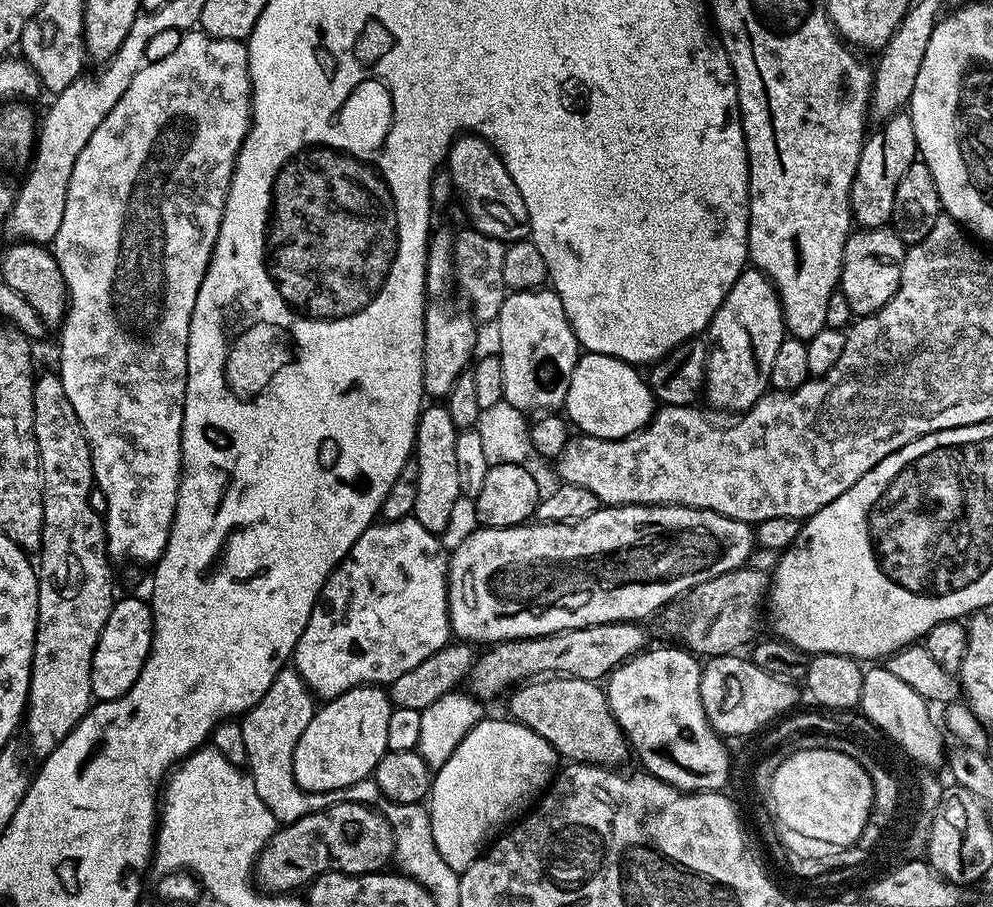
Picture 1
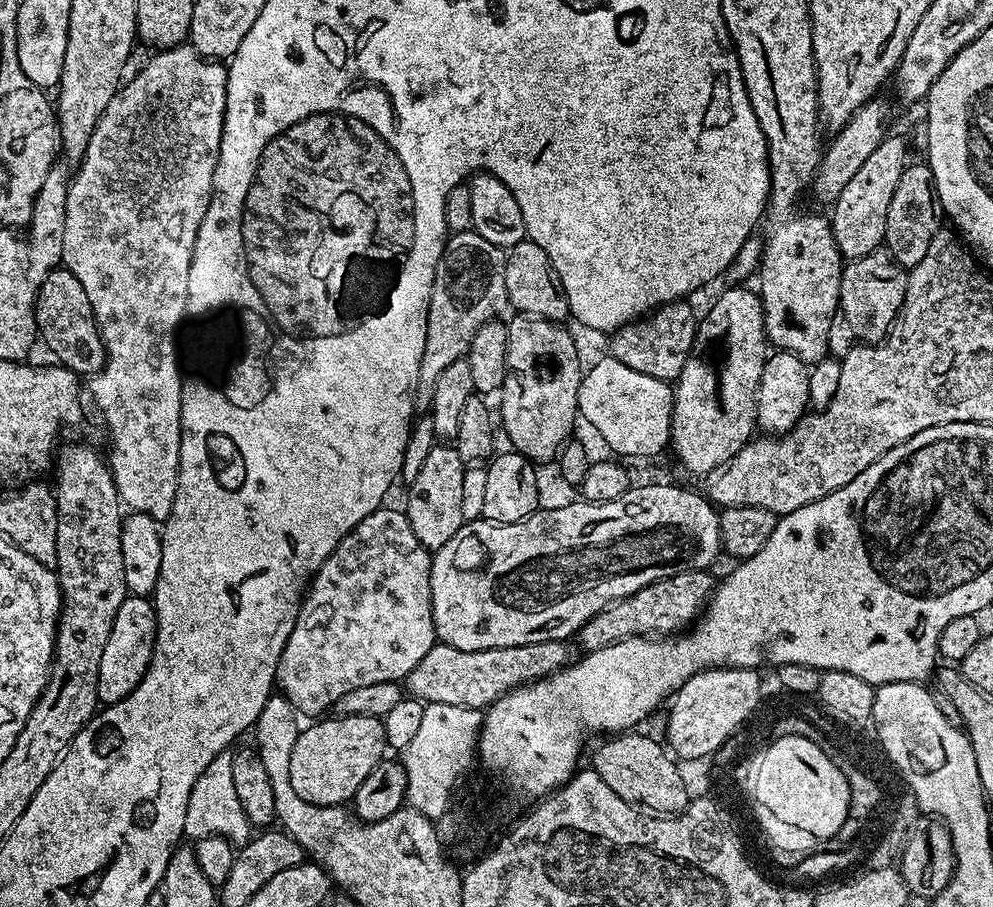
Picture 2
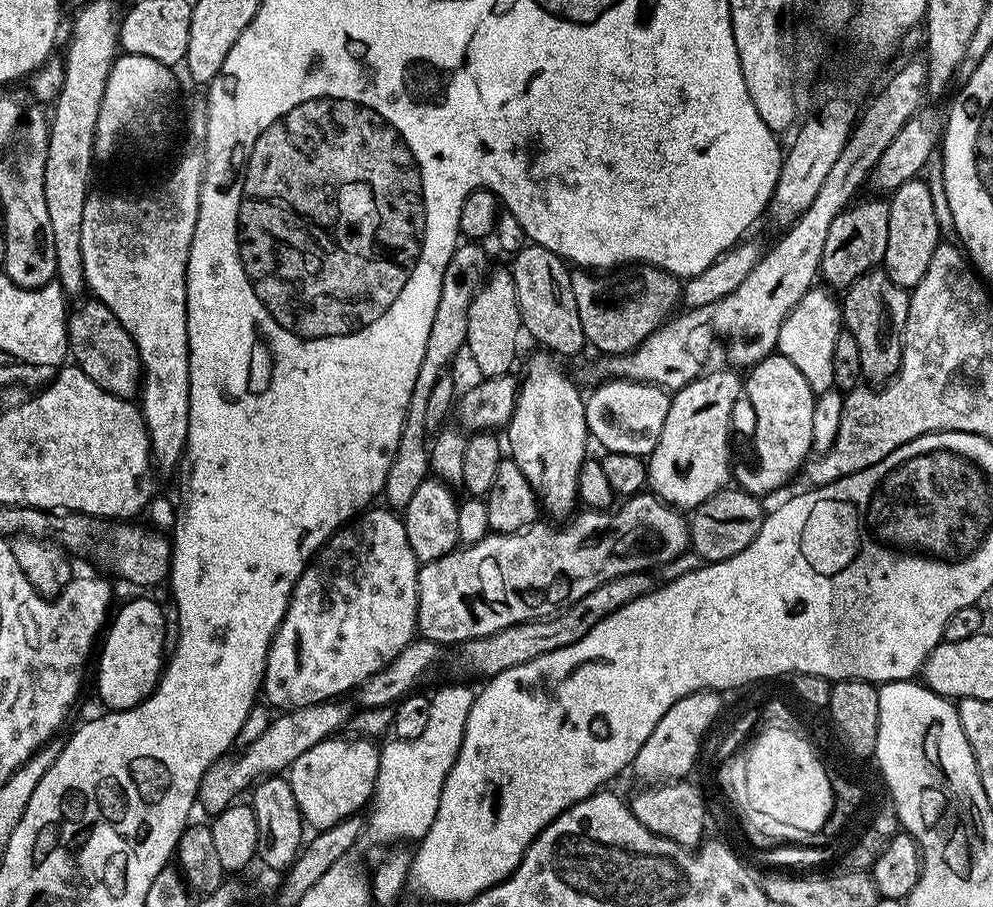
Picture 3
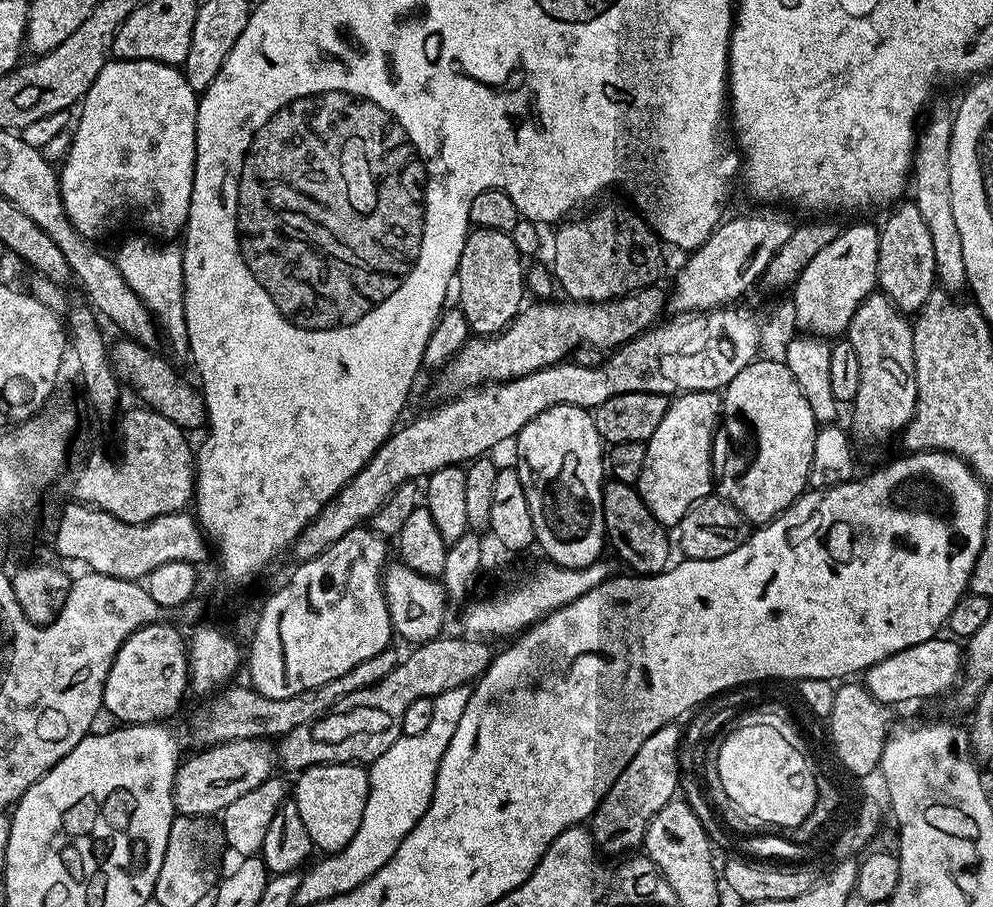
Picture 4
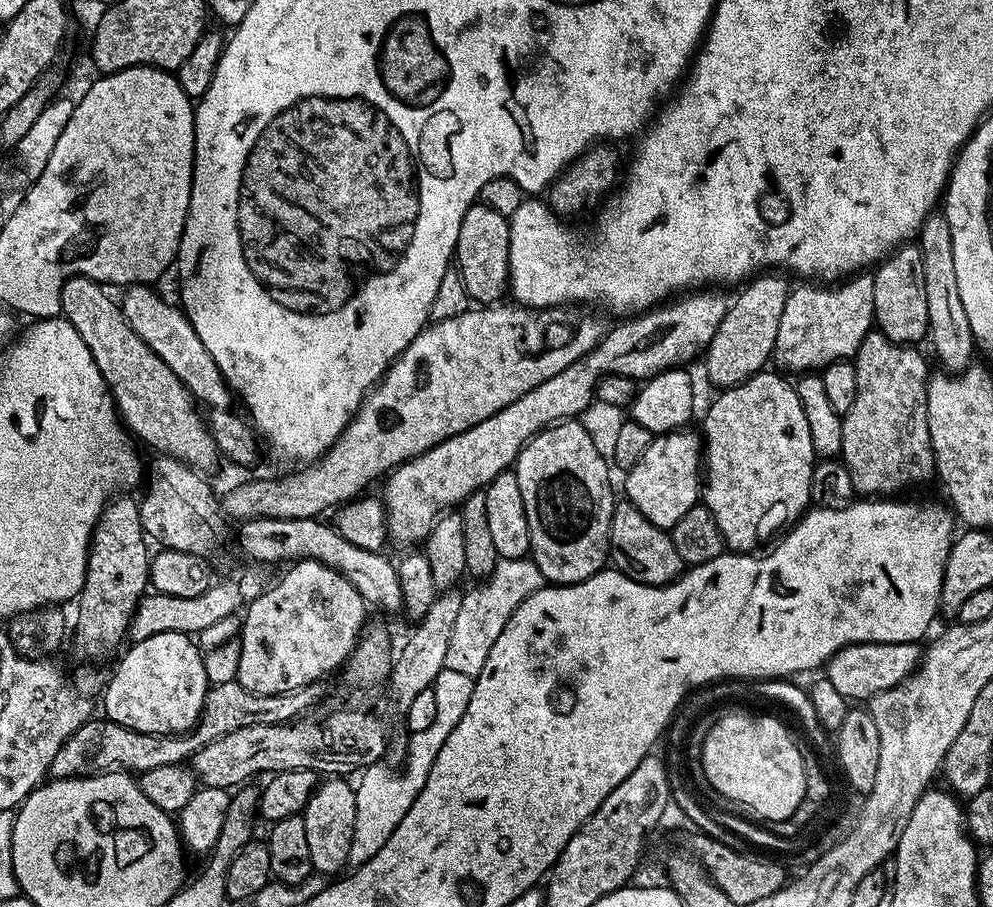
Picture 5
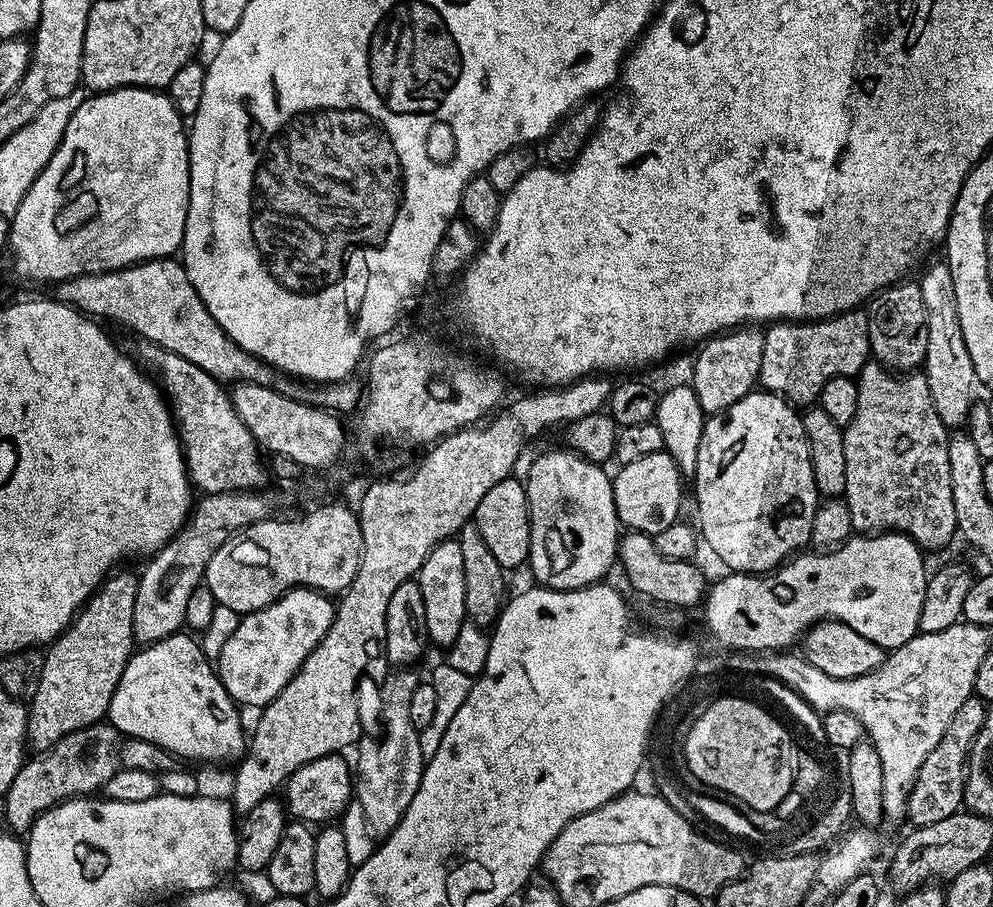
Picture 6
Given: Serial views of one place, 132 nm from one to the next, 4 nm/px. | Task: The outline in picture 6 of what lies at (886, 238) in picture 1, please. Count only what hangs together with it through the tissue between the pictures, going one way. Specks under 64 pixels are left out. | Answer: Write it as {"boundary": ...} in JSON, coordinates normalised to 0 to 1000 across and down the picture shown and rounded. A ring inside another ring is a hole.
{"boundary":[[[875,399],[861,420],[864,452],[860,452],[860,461],[850,473],[852,540],[848,548],[856,558],[859,583],[866,589],[907,587],[935,611],[953,603],[965,591],[961,536],[957,531],[957,476],[949,461],[945,461],[945,452],[941,452],[941,439],[937,439],[937,426],[930,409],[903,412],[888,401]]]}

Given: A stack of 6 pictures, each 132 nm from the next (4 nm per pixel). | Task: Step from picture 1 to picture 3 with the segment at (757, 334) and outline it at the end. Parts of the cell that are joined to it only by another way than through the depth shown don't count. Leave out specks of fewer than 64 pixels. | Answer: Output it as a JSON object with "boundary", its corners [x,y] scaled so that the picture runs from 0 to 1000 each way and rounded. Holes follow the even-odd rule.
{"boundary":[[[710,409],[708,415],[683,429],[675,440],[671,470],[667,470],[663,492],[659,492],[651,510],[652,537],[657,546],[679,560],[702,560],[734,533],[739,510],[733,480],[737,476],[737,453],[741,450],[741,440],[747,437],[746,416],[737,410]]]}

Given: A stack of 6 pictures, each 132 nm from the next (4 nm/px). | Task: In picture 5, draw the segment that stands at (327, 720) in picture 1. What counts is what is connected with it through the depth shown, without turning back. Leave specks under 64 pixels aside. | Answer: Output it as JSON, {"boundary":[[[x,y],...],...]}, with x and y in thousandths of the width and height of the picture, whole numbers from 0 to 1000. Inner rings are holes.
{"boundary":[[[346,858],[327,860],[330,860],[327,864],[326,861],[319,863],[304,899],[308,906],[308,928],[312,936],[314,960],[327,968],[334,968],[351,956],[352,928],[356,924],[359,901],[359,870],[353,863],[349,864]]]}

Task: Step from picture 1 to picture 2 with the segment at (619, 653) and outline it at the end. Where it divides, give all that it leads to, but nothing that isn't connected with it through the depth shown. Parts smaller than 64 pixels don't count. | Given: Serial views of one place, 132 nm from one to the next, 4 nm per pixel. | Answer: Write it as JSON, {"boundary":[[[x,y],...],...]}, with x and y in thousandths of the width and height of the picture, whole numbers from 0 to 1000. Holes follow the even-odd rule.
{"boundary":[[[551,706],[530,712],[510,712],[470,719],[440,708],[435,711],[429,725],[425,725],[425,730],[421,730],[417,739],[413,739],[409,748],[409,763],[414,771],[425,772],[428,776],[469,778],[487,783],[516,759],[537,754],[548,745],[555,745],[564,736],[571,736],[578,728],[572,712],[566,706]]]}

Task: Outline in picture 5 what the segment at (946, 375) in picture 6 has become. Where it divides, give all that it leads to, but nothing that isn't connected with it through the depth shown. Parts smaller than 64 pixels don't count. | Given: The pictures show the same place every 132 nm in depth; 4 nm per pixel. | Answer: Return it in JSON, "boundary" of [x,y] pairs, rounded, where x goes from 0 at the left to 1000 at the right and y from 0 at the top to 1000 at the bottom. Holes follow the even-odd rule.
{"boundary":[[[949,236],[931,241],[924,257],[924,272],[928,280],[928,303],[933,305],[933,337],[937,341],[934,374],[947,396],[948,407],[966,412],[980,400],[981,376],[969,327],[965,324],[965,302],[961,302],[961,262],[957,262],[957,245]]]}

